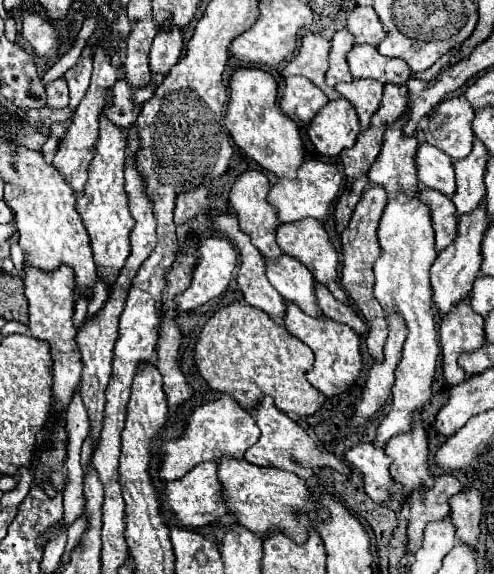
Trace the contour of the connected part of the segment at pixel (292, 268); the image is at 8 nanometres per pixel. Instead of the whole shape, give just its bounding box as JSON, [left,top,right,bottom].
[267,254,323,318]

